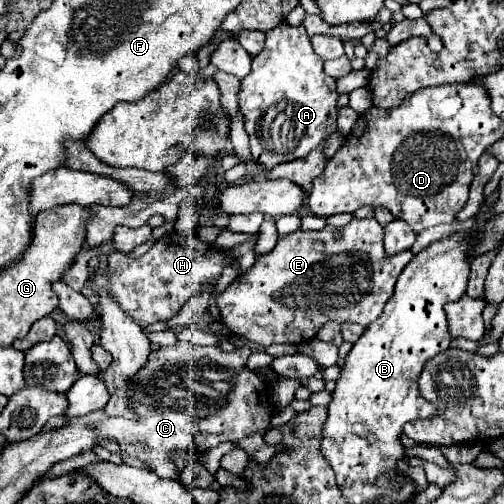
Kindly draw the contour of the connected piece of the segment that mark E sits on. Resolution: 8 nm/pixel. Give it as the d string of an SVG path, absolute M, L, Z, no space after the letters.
M354 218L344 228L324 226L322 230L296 230L278 238L278 244L272 252L256 258L254 266L238 276L224 292L216 296L216 308L220 312L220 320L234 334L262 344L268 348L270 344L302 344L312 340L318 330L334 320L338 324L356 322L362 326L372 324L380 318L384 304L394 294L394 284L404 266L410 262L412 252L400 252L396 256L386 256L384 252L384 228L374 218Z

